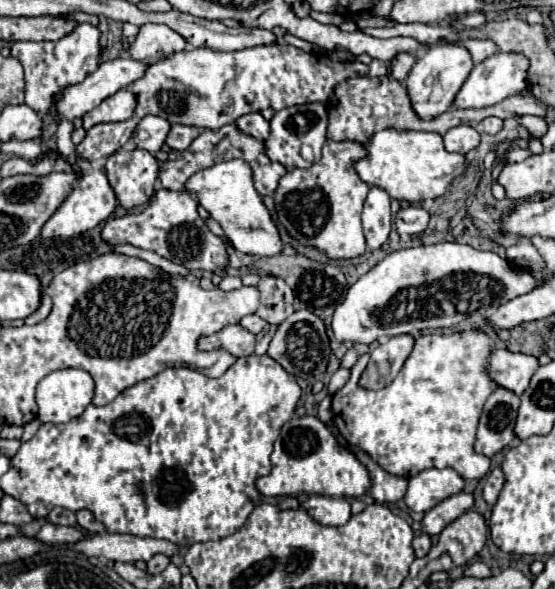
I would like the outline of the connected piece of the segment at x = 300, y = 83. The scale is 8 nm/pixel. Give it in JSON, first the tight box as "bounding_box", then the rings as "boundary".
{"bounding_box":[75,42,369,160],"boundary":[[[275,42],[235,52],[219,52],[211,48],[193,48],[175,52],[147,66],[145,74],[131,84],[137,108],[129,120],[115,124],[99,124],[87,130],[85,138],[75,146],[83,160],[99,160],[117,152],[133,134],[139,120],[147,114],[165,118],[171,124],[187,124],[217,130],[237,118],[261,112],[266,108],[283,110],[295,104],[329,102],[333,88],[357,76],[367,76],[369,66],[361,62],[333,62],[327,54],[307,54],[295,46]]]}

